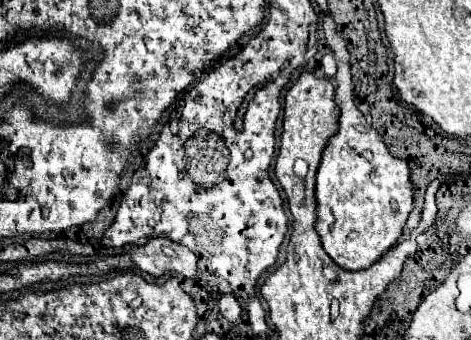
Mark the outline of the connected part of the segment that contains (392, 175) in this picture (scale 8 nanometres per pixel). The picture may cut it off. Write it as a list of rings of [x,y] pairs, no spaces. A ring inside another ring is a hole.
[[[322,26],[326,44],[334,52],[338,72],[336,72],[336,104],[340,106],[338,132],[330,136],[326,148],[322,150],[322,160],[316,176],[316,200],[318,200],[318,220],[316,230],[322,238],[324,250],[330,258],[348,270],[362,270],[374,264],[384,252],[388,252],[406,226],[408,214],[414,208],[414,186],[410,180],[408,162],[394,158],[382,136],[366,122],[362,112],[356,108],[352,98],[350,62],[348,50],[336,26]]]

